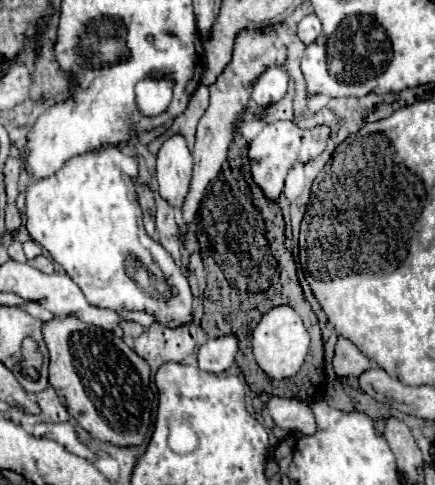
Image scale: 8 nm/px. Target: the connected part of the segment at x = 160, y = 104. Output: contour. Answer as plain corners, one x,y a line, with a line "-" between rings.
146,76
136,86
136,104
144,116
156,116
164,112
172,100
174,80
162,80
162,76

